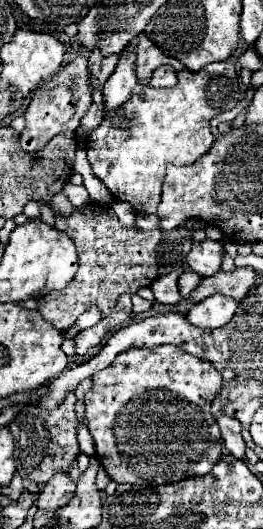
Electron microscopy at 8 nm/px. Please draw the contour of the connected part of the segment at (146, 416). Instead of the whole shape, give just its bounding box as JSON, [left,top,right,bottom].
[85,346,223,484]

